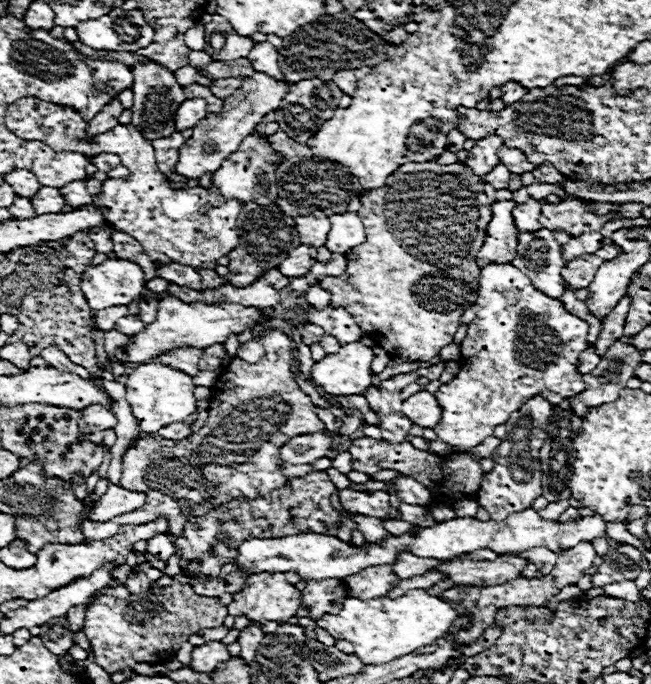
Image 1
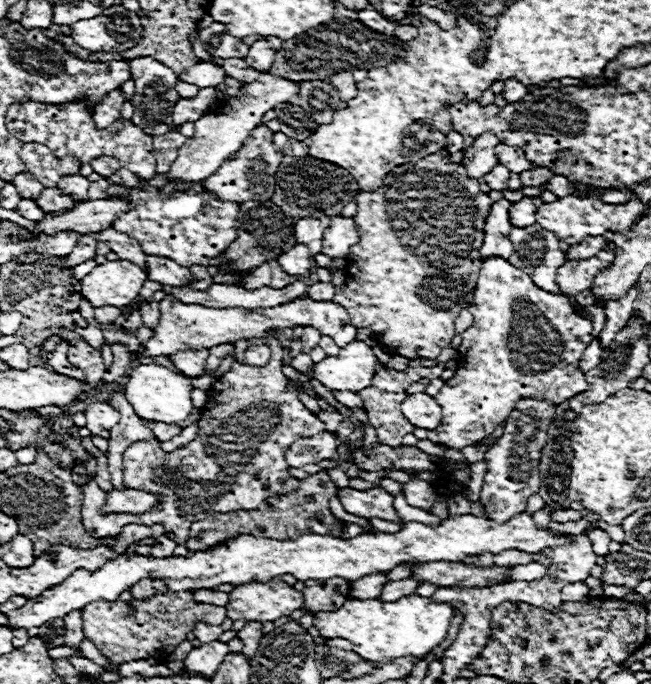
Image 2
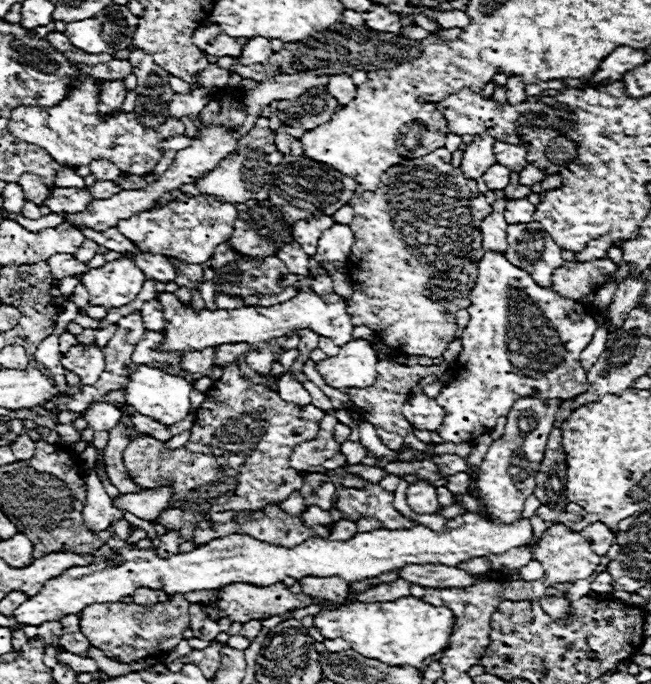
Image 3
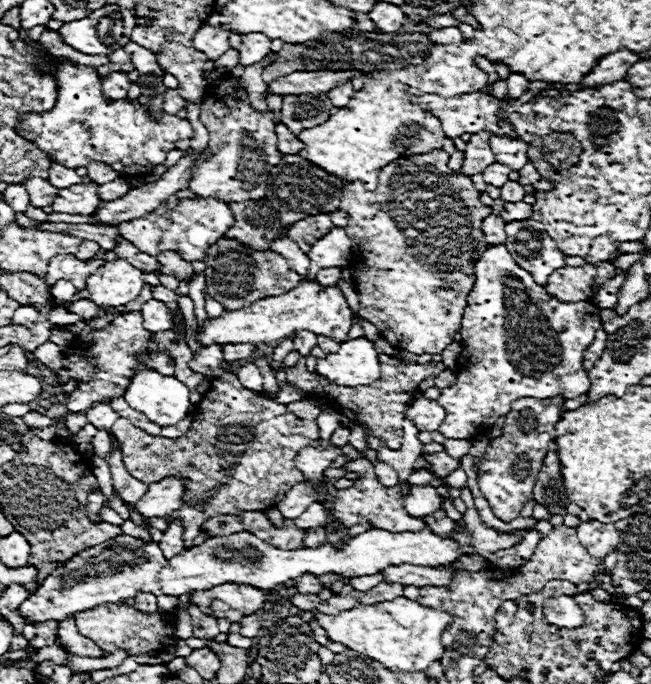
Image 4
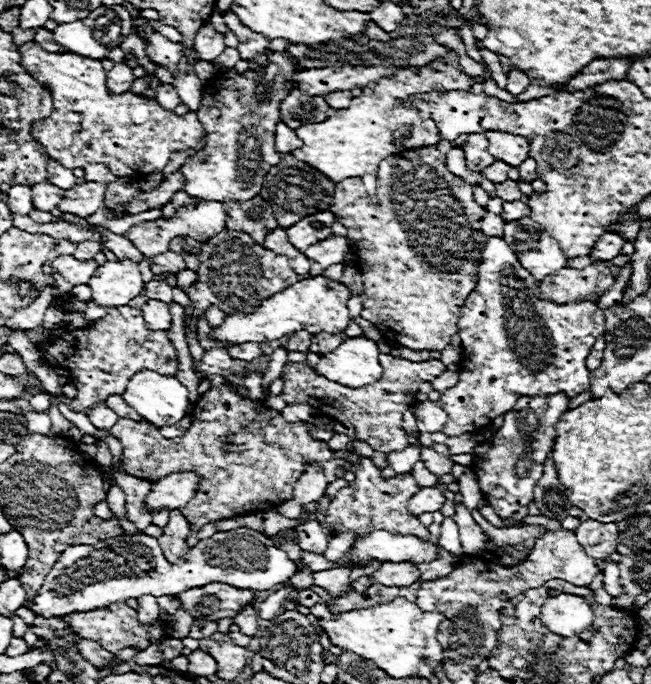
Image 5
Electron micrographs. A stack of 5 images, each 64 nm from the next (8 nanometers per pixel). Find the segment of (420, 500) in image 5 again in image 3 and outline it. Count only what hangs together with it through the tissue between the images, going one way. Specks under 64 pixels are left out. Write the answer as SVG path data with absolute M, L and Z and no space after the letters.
M414 482L408 486L408 506L416 514L434 514L440 504L436 500L436 488L428 482Z

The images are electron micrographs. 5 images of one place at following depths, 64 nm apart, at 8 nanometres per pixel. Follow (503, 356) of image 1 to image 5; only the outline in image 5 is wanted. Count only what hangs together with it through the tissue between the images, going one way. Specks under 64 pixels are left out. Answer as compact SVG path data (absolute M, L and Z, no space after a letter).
M492 236L486 240L482 262L478 264L478 286L474 294L466 300L466 306L460 308L458 318L458 336L462 340L462 348L466 364L460 368L458 386L442 392L438 406L442 406L450 414L450 422L446 422L446 436L460 436L464 432L478 432L488 426L494 418L512 410L514 402L520 396L546 396L556 392L566 392L570 398L590 390L590 370L586 368L586 356L592 350L598 336L604 336L606 320L602 310L594 302L578 302L578 304L554 304L540 298L538 282L530 272L522 268L514 250L504 242L504 238Z

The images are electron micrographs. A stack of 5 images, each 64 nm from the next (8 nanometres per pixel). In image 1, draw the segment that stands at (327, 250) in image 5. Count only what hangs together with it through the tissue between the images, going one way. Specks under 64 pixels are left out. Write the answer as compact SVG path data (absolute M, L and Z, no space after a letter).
M344 212L344 214L332 214L330 216L332 228L326 236L326 248L332 254L346 254L352 246L358 246L364 242L364 226L356 212Z

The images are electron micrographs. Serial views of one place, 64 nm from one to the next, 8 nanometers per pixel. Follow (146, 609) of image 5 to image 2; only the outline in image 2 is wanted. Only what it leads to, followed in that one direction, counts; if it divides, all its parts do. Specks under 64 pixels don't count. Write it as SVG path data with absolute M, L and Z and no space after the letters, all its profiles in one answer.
M140 582L140 584L134 584L134 588L130 588L130 594L136 600L144 600L144 598L152 598L156 594L156 588L152 588L150 582Z

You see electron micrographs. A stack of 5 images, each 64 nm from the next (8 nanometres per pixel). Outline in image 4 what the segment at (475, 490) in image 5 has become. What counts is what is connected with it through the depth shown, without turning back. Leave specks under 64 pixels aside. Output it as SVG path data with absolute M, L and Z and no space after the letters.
M464 486L462 490L460 490L460 498L464 498L464 504L466 504L466 512L464 512L464 520L466 520L466 526L468 526L468 530L466 532L460 532L460 528L458 528L458 534L456 534L456 540L442 540L442 538L438 538L438 536L432 536L432 532L430 530L422 530L422 532L388 532L388 530L378 530L378 528L372 528L372 530L368 530L368 532L364 532L364 534L360 534L360 536L356 536L356 538L352 538L342 550L334 550L334 546L332 544L324 544L324 546L320 546L320 548L296 548L296 550L278 550L278 548L274 548L274 546L270 546L268 542L264 542L264 540L260 540L260 538L256 538L254 534L250 534L250 532L234 532L234 534L230 534L230 536L212 536L212 538L208 538L206 542L202 542L200 546L194 546L194 548L188 548L188 550L184 550L182 554L178 554L178 558L170 558L170 560L166 560L164 556L162 556L162 550L160 550L160 546L158 546L158 542L144 542L142 538L132 538L132 536L126 536L126 534L122 534L122 536L118 536L118 538L112 538L112 540L108 540L108 542L102 542L100 546L94 546L94 548L88 548L88 550L82 550L82 552L76 552L64 566L60 566L60 568L54 568L52 570L52 574L42 582L42 586L38 588L38 592L36 594L30 594L30 598L18 608L20 610L20 614L24 616L24 618L32 618L34 622L46 622L46 620L62 620L62 618L66 618L66 616L72 616L72 614L76 614L76 612L84 612L84 610L90 610L90 608L94 608L94 606L102 606L102 604L110 604L110 602L124 602L126 598L134 598L138 592L152 592L154 596L160 596L160 594L168 594L168 596L182 596L182 594L186 594L186 592L190 592L190 590L208 590L210 586L218 586L218 584L244 584L244 586L254 586L254 588L258 588L258 590L274 590L278 584L284 584L286 580L294 580L294 578L298 578L298 576L302 576L302 574L306 574L306 572L310 572L310 574L314 574L314 576L318 576L318 574L328 574L328 572L338 572L338 574L342 574L344 578L356 578L356 576L364 576L364 574L378 574L380 570L384 570L386 566L400 566L400 564L416 564L416 566L438 566L438 564L448 564L448 562L454 562L454 560L458 560L458 556L460 554L472 554L472 552L476 552L476 554L480 554L480 556L486 556L486 554L494 554L494 552L498 552L498 550L502 550L502 548L510 548L510 546L514 546L514 544L518 544L518 542L522 542L522 536L514 536L514 534L508 534L508 532L498 532L498 530L494 530L494 528L488 528L482 520L480 520L480 516L478 516L478 512L476 512L476 506L474 506L474 496L470 494L470 490Z

